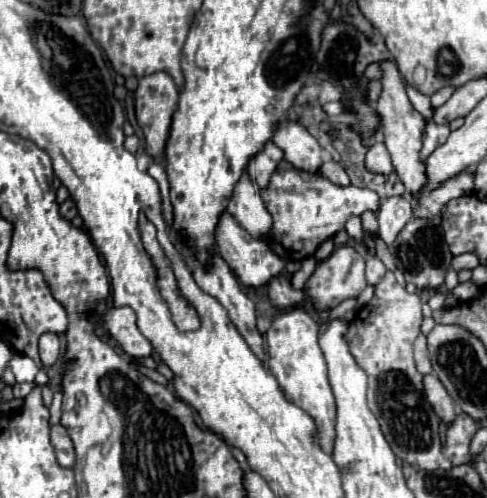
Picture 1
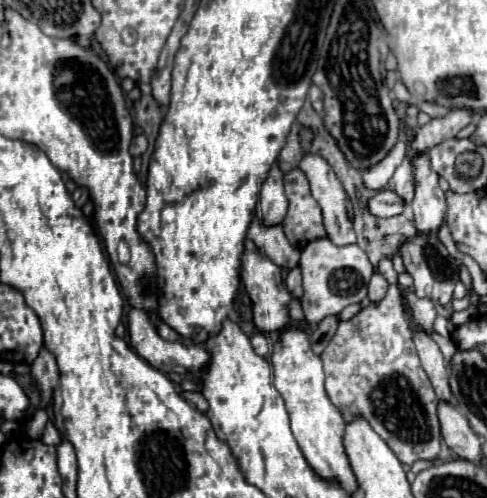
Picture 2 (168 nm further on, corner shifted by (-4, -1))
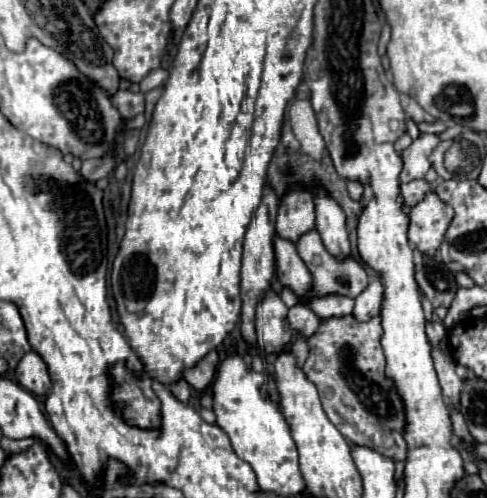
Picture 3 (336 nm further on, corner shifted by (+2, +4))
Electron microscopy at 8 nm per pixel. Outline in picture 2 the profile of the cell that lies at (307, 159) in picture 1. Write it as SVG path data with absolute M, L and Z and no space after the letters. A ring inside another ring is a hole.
M306 154L300 162L300 170L306 174L312 196L322 208L328 240L332 240L336 246L354 244L356 234L352 230L352 220L346 210L346 192L332 172L330 164L316 154Z

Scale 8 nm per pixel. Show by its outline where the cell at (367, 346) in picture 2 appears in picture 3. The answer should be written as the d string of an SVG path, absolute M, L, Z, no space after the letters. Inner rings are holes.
M354 315L344 317L330 317L324 319L318 327L318 331L308 339L310 345L310 357L304 363L306 377L318 387L322 407L328 415L328 419L336 425L336 429L354 445L366 445L394 461L404 461L408 455L408 447L404 441L404 427L406 427L406 409L404 401L400 399L396 385L392 379L386 377L384 367L384 349L380 345L382 339L382 319L380 315L372 317L370 321L356 321Z

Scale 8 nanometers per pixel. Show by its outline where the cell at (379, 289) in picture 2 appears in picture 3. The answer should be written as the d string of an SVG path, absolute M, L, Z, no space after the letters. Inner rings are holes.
M374 279L368 283L368 287L356 297L356 307L354 307L354 317L358 321L368 321L370 317L378 315L382 309L384 301L384 285L380 279Z

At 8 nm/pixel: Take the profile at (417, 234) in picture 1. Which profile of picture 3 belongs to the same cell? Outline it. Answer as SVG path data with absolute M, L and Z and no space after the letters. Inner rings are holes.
M416 251L414 263L416 263L416 283L420 291L432 301L434 307L440 305L450 307L452 297L458 289L454 273L444 265L444 261L426 253Z

